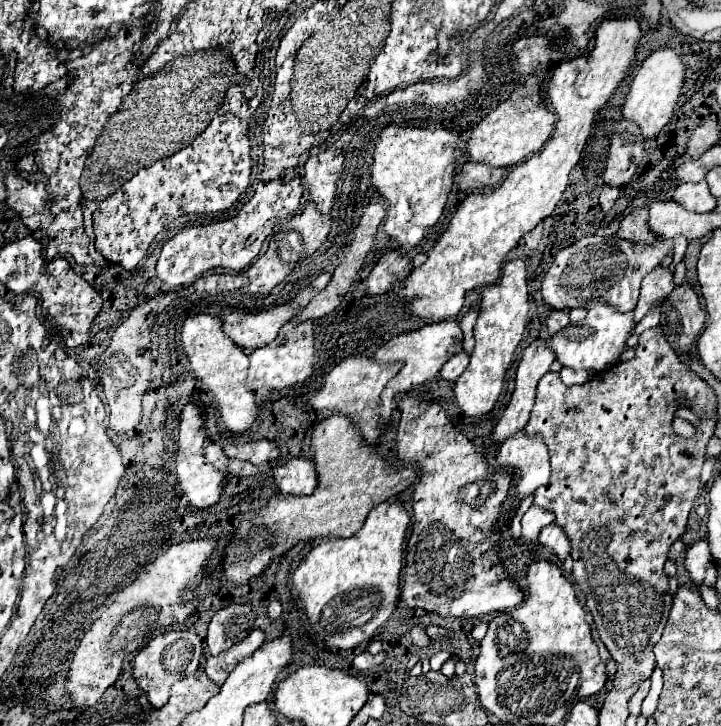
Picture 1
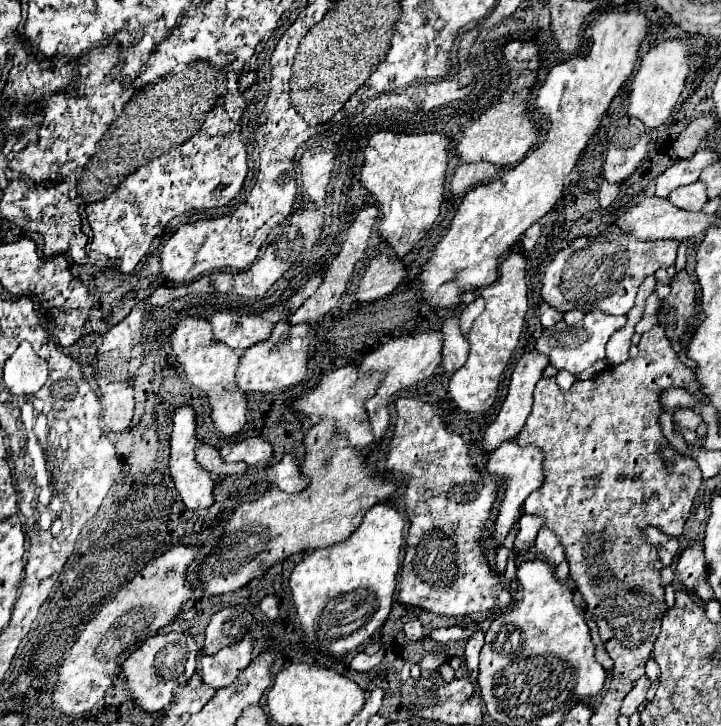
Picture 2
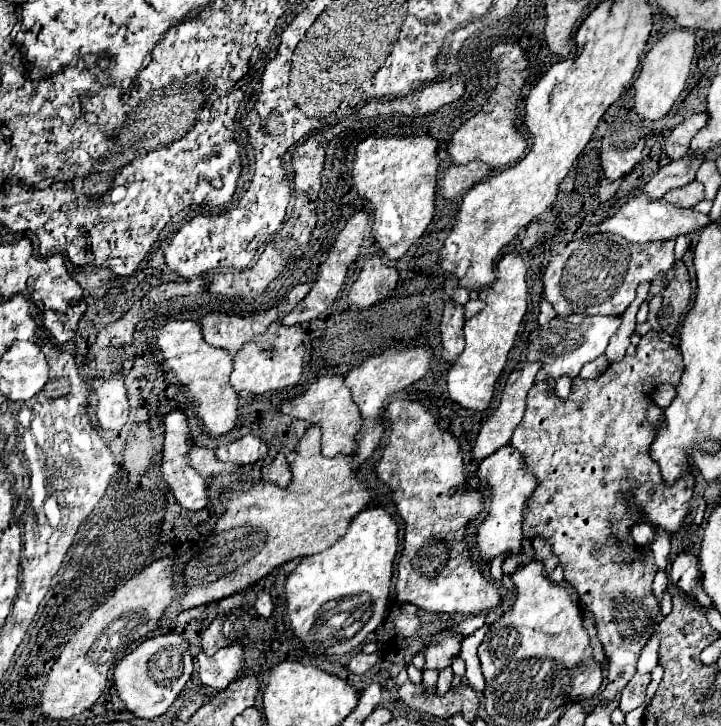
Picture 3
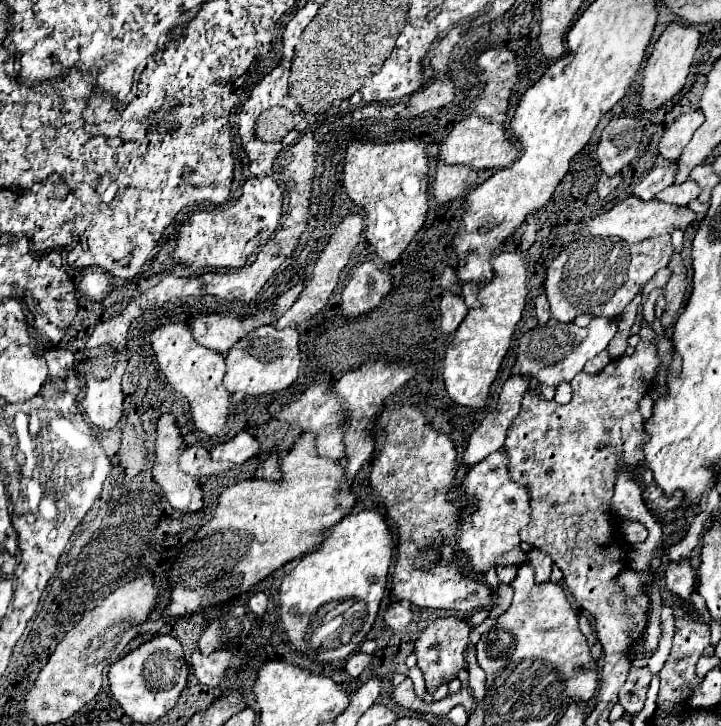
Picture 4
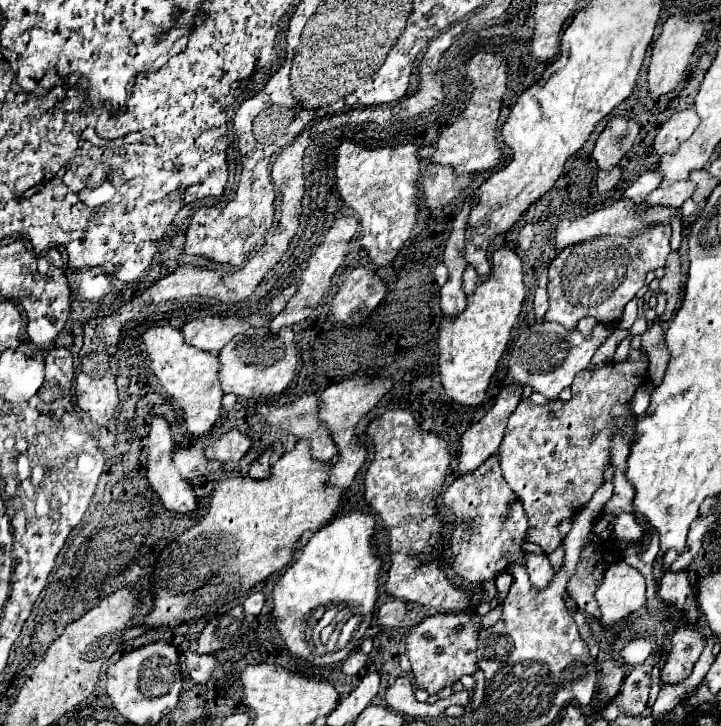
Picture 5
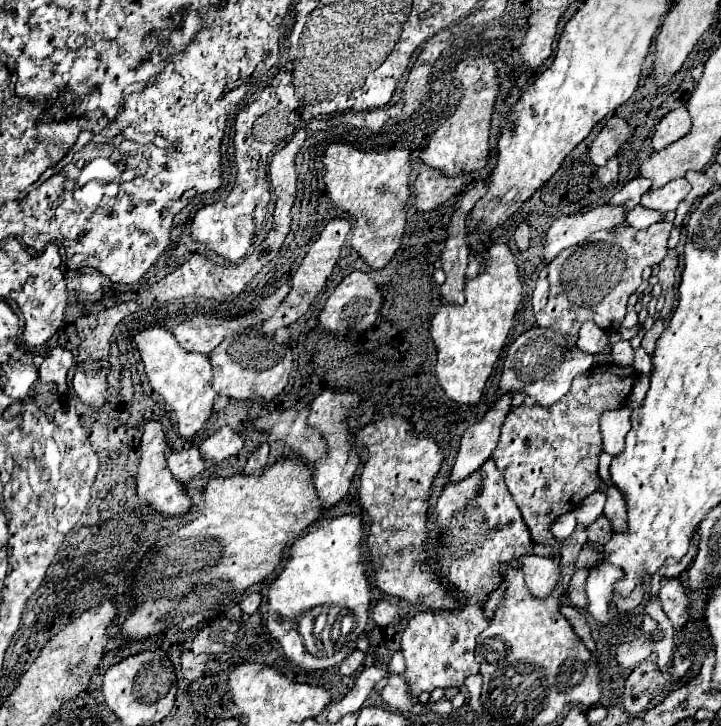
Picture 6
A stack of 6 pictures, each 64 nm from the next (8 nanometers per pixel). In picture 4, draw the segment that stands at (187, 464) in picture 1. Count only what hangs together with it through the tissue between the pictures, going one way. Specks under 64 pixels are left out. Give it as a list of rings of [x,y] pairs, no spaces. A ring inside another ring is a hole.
[[[164,414],[158,418],[156,422],[156,440],[154,440],[154,466],[152,466],[152,478],[154,482],[164,490],[166,500],[170,502],[172,508],[180,510],[180,512],[196,512],[202,508],[202,490],[196,478],[184,474],[178,468],[178,456],[184,450],[184,442],[180,438],[180,430],[174,422],[172,414]]]

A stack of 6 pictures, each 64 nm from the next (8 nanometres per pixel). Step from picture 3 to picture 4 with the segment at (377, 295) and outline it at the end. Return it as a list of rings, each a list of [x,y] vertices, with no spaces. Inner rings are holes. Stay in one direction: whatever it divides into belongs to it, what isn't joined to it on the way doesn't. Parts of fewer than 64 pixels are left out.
[[[366,262],[356,268],[350,282],[342,288],[342,300],[338,312],[348,318],[356,318],[376,308],[380,300],[390,292],[390,274],[382,272],[382,264]]]

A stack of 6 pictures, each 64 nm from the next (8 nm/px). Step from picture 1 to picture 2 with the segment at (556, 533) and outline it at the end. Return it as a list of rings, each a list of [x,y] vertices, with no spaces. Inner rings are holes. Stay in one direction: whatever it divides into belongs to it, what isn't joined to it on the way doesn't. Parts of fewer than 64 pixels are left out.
[[[540,528],[534,546],[536,546],[538,554],[542,554],[552,566],[558,566],[558,564],[562,562],[562,548],[560,548],[560,542],[558,542],[558,538],[554,536],[552,530]]]

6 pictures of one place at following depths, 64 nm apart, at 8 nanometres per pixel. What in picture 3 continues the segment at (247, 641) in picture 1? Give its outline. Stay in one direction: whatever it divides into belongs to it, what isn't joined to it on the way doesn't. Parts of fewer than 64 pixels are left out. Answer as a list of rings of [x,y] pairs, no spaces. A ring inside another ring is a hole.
[[[242,644],[220,648],[214,656],[200,652],[196,656],[198,678],[204,686],[214,690],[224,690],[242,668]]]

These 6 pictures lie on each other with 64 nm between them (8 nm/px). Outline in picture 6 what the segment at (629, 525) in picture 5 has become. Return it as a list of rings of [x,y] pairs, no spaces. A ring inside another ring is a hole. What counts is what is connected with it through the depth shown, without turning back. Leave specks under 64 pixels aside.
[[[608,486],[606,490],[604,490],[604,494],[608,496],[608,500],[606,500],[606,504],[604,504],[604,512],[602,512],[602,516],[606,516],[608,520],[610,520],[610,524],[612,524],[612,528],[614,530],[624,530],[626,526],[626,508],[624,508],[624,498],[622,498],[622,494],[614,488],[614,486]]]

